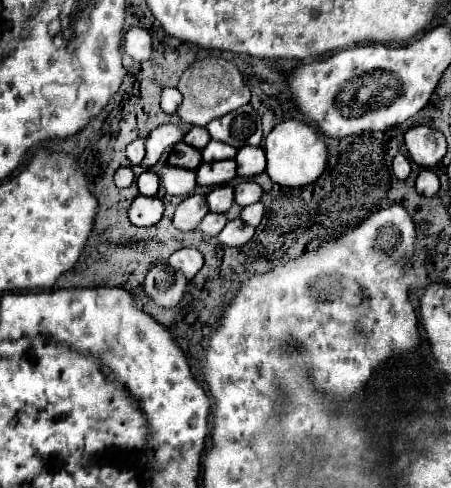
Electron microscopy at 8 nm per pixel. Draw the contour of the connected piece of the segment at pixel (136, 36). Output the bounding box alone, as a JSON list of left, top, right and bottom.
[124,27,152,61]

